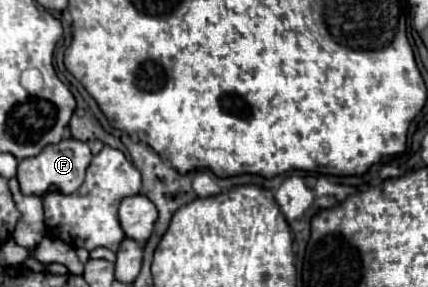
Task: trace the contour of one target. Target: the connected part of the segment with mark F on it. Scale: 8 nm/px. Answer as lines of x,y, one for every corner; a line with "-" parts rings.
69,138
69,140
61,140
59,144
49,144
37,156
31,156
31,158
25,158
19,162
17,180
19,180
21,192
27,196
33,194
33,196
43,198
49,192
49,188
55,186
61,194
71,194
83,184
85,170
89,166
91,158
93,158
93,154
91,154
89,146
81,140

